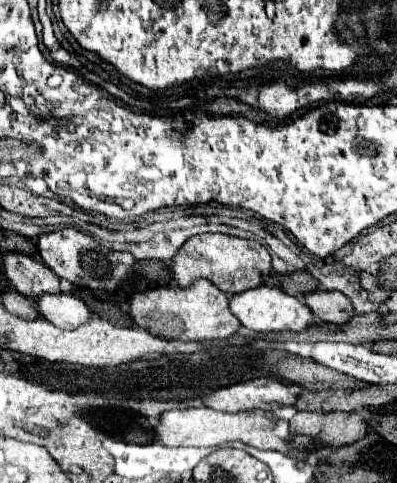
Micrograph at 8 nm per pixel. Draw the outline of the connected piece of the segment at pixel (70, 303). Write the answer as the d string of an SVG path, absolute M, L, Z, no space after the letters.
M42 294L38 306L48 322L64 330L74 330L92 318L88 306L74 294Z

